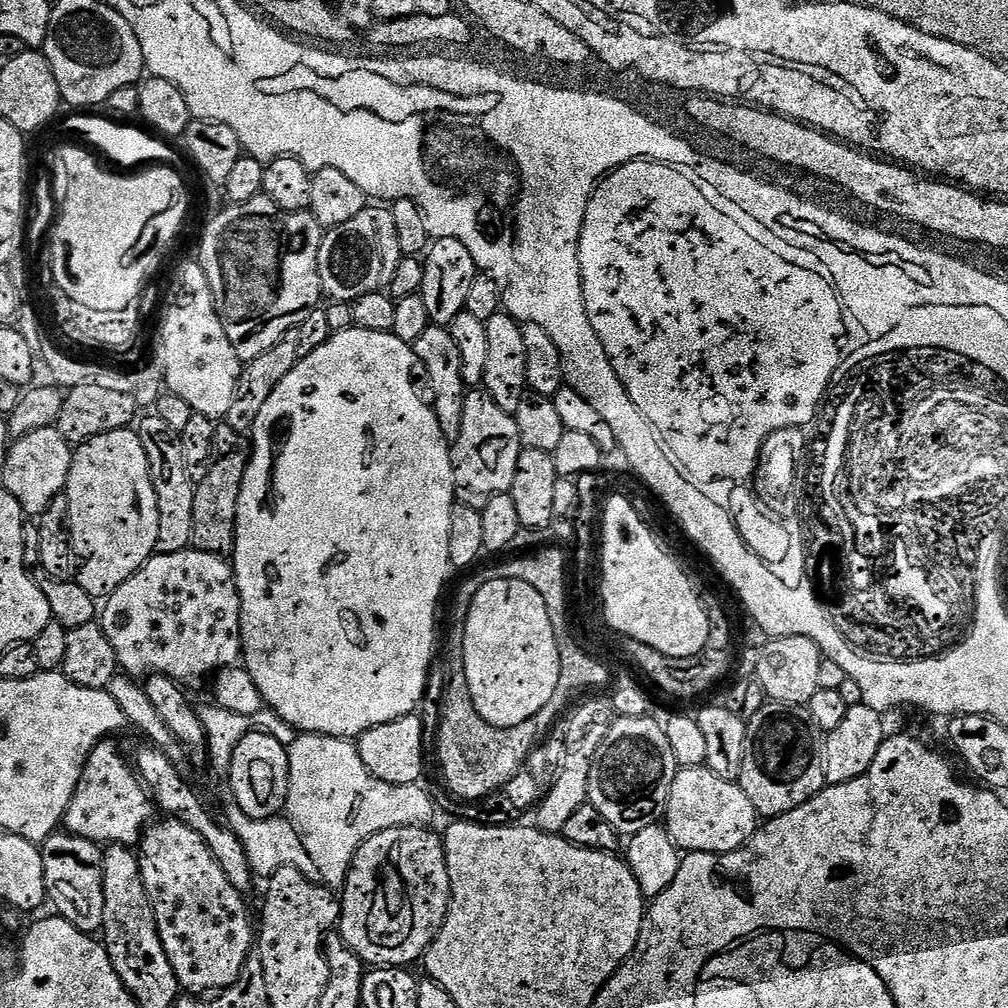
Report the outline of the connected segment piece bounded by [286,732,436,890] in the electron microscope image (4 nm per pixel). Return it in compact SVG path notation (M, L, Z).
M316 732L297 735L293 744L287 745L288 765L288 803L287 819L294 830L302 838L302 846L306 846L306 854L310 854L310 862L314 862L317 873L329 889L343 889L348 881L348 871L352 869L352 860L358 850L374 834L391 828L410 828L428 826L433 822L432 815L436 808L432 805L432 796L426 789L415 784L391 784L379 780L370 774L366 762L362 762L359 747L352 740L339 740L333 736L319 736Z

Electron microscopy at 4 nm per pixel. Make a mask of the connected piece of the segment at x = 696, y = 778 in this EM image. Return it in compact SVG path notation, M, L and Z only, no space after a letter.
M707 766L680 768L670 786L666 827L670 839L685 853L736 852L756 833L758 817L739 783L718 778Z

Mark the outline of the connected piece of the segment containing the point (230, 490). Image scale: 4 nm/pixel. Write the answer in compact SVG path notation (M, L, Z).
M220 456L209 463L204 476L196 484L194 494L194 534L192 544L199 552L214 554L215 556L231 557L236 541L236 517L240 515L240 491L242 478L246 467L245 461L240 461L236 456Z

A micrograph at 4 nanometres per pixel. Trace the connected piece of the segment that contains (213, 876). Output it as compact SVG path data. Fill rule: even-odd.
M162 819L145 827L138 845L140 873L152 903L158 934L181 989L188 994L215 994L240 979L244 963L250 959L248 951L254 948L254 920L248 917L245 897L232 885L230 878L226 878L202 834L190 830L181 820Z

